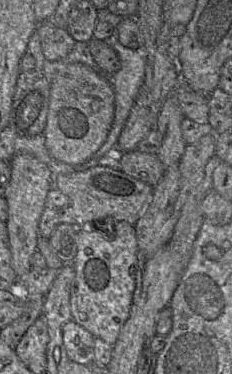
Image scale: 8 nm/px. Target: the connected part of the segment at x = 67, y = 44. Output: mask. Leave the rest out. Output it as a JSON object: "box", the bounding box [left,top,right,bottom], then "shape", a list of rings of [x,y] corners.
{"box":[36,18,76,61],"shape":[[[49,18],[39,23],[36,31],[40,38],[44,58],[48,61],[64,59],[76,44],[68,30],[54,26]]]}

